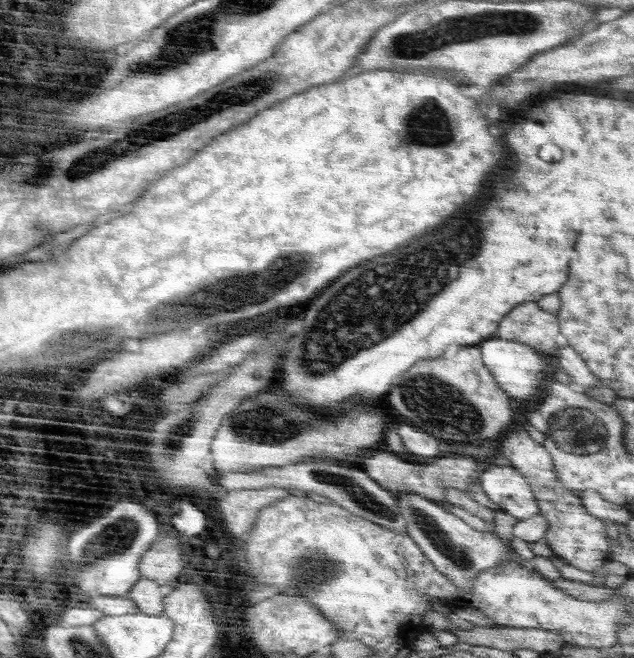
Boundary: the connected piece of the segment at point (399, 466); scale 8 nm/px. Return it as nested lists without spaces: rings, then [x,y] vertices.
[[[378,452],[378,454],[372,454],[372,456],[364,458],[360,466],[372,480],[375,480],[380,487],[390,491],[392,494],[418,493],[446,507],[448,503],[444,487],[448,485],[468,494],[468,483],[474,477],[478,461],[468,456],[442,457],[440,460],[436,460],[434,464],[428,464],[428,466],[414,466],[410,462],[410,458],[404,460],[404,458],[388,454],[388,452]]]

